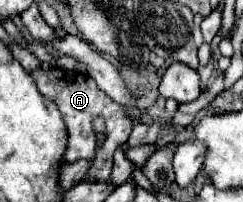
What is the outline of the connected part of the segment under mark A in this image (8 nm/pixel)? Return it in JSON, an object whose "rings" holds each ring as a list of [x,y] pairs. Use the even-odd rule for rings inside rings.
{"rings":[[[37,68],[31,72],[33,82],[37,84],[41,94],[47,94],[47,98],[51,102],[57,104],[63,122],[67,126],[67,148],[63,154],[63,162],[77,162],[77,160],[89,160],[89,172],[87,172],[87,180],[109,180],[111,174],[111,166],[113,166],[113,154],[115,150],[127,142],[133,124],[131,120],[125,116],[123,108],[113,102],[109,96],[105,96],[105,92],[101,92],[95,84],[93,78],[89,78],[87,74],[73,74],[73,72],[65,72],[59,68]],[[95,118],[105,118],[105,128],[107,128],[107,138],[103,140],[103,144],[97,144],[97,136],[93,134],[93,120]]]}

